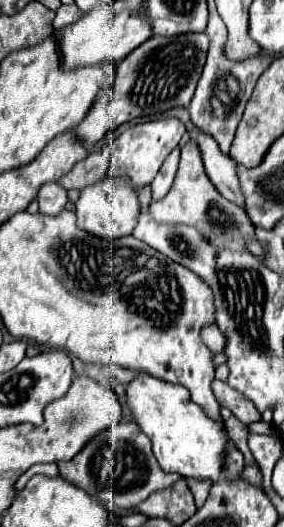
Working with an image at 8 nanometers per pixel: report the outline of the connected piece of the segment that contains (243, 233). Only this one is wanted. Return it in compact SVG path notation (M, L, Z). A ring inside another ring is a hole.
M190 139L182 147L180 169L176 173L172 189L168 191L168 195L164 199L156 199L156 201L152 199L148 205L148 213L158 223L182 223L182 225L196 227L210 245L228 247L230 251L248 251L248 239L256 237L254 225L248 219L246 211L240 209L236 203L222 199L222 195L216 191L214 183L204 173L200 151L198 151L198 145L194 139Z

